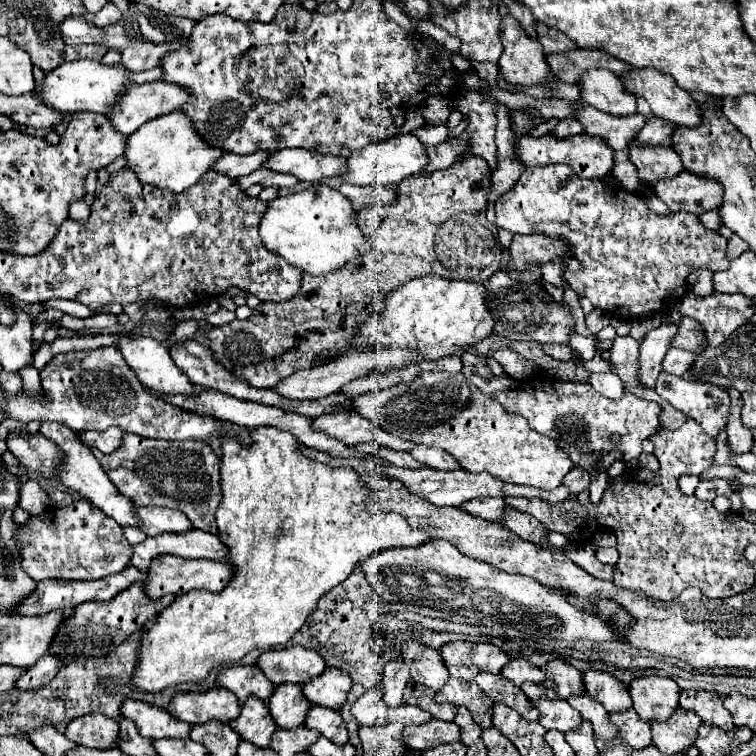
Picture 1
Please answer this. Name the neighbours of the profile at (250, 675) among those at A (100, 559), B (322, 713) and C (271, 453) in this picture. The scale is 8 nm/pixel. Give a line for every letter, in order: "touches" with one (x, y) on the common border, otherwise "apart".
A: apart
B: apart
C: touches (230, 664)

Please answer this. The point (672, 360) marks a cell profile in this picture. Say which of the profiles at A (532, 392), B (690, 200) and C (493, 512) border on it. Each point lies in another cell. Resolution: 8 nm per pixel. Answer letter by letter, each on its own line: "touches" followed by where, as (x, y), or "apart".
A: apart
B: apart
C: apart

